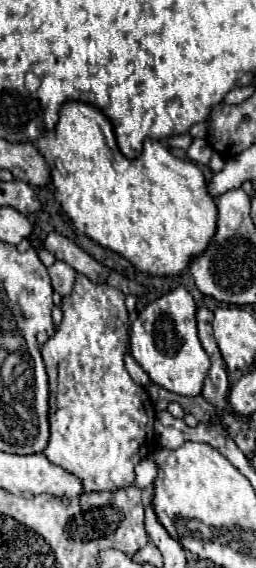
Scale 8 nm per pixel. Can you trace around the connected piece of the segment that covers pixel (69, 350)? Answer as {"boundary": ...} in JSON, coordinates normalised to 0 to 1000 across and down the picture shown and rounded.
{"boundary":[[[301,484],[285,516],[238,530],[246,565],[215,590],[176,600],[160,625],[191,660],[191,741],[199,776],[176,790],[176,805],[301,836],[324,847],[332,868],[449,864],[504,857],[527,847],[520,822],[605,790],[598,741],[605,720],[582,695],[504,664],[480,629],[504,614],[504,558],[488,544],[488,519],[410,498],[355,498],[332,484]]]}

